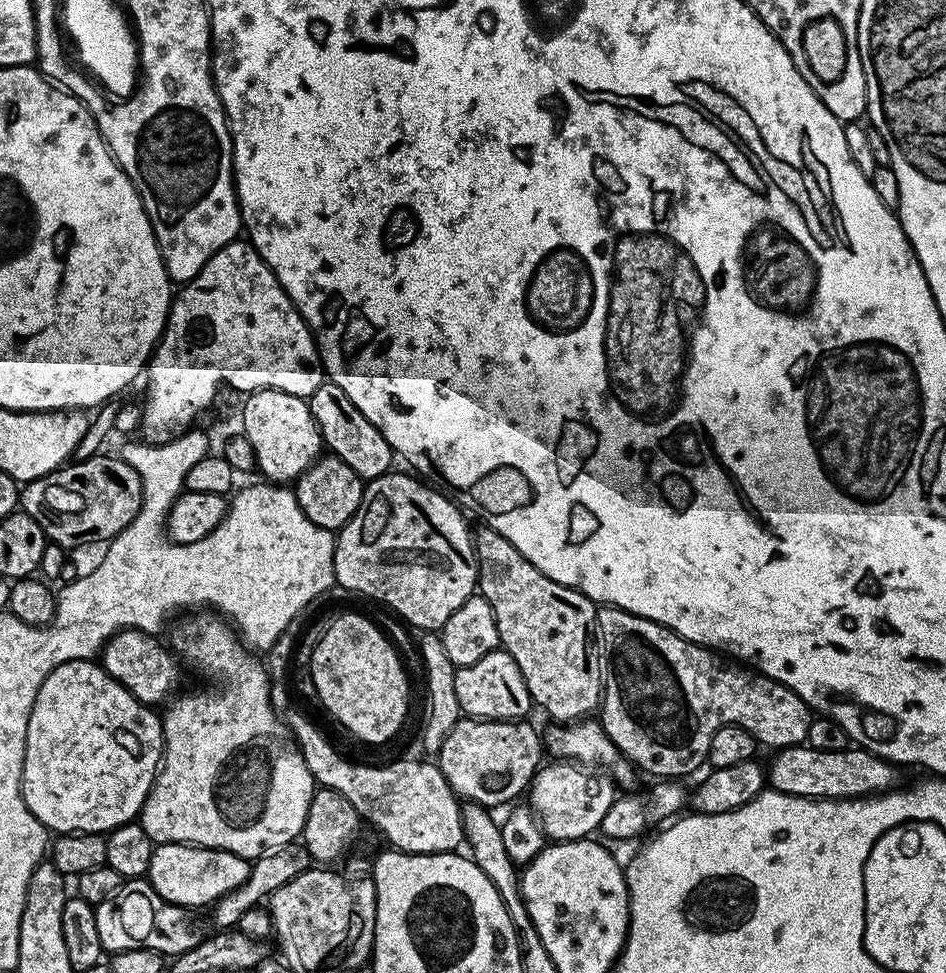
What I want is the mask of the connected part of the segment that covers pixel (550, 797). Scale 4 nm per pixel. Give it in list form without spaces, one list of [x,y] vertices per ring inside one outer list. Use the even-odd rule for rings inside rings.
[[[575,762],[548,763],[537,771],[530,785],[530,808],[539,820],[545,837],[552,842],[591,837],[599,829],[606,810],[610,810],[610,806],[616,801],[617,785],[611,775],[589,770]]]

